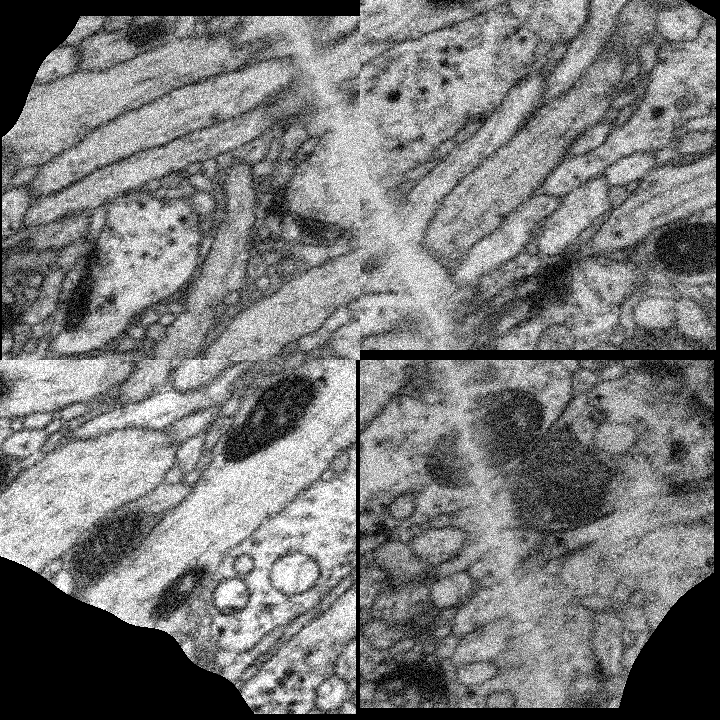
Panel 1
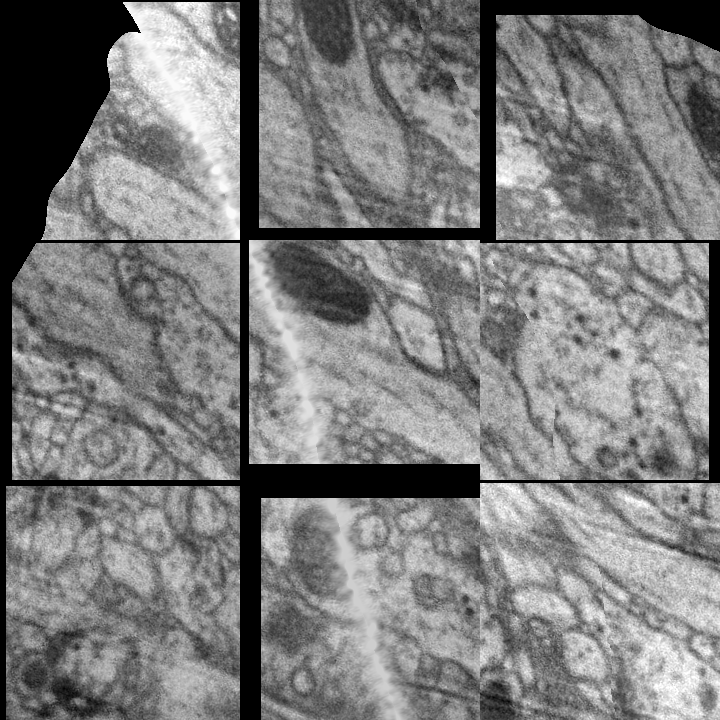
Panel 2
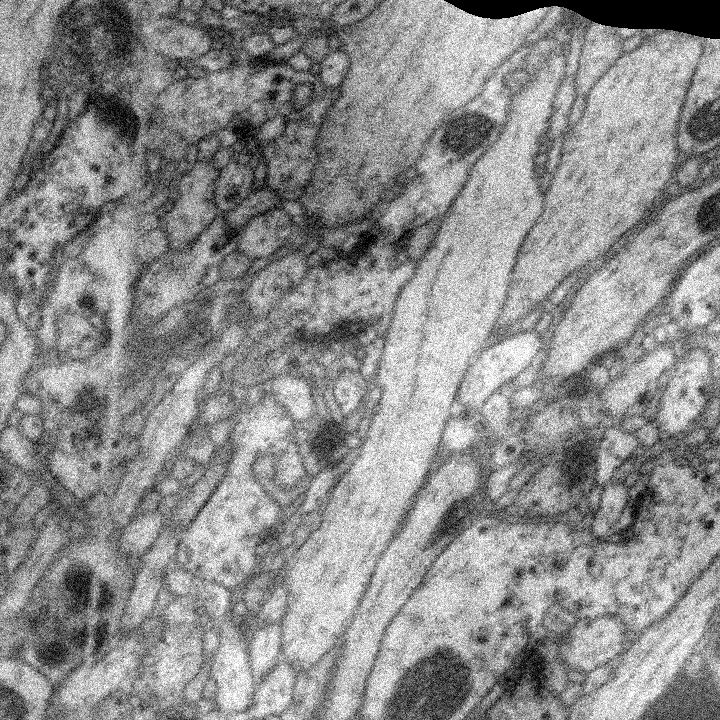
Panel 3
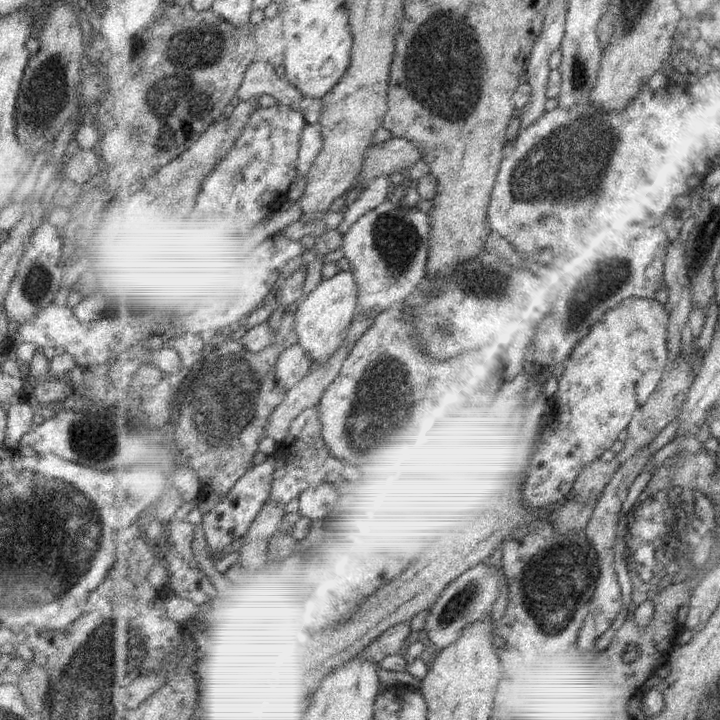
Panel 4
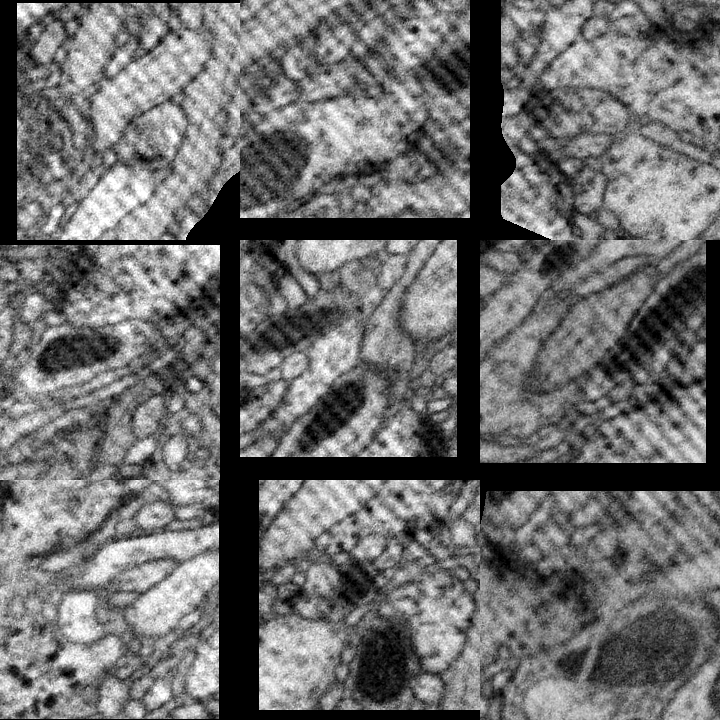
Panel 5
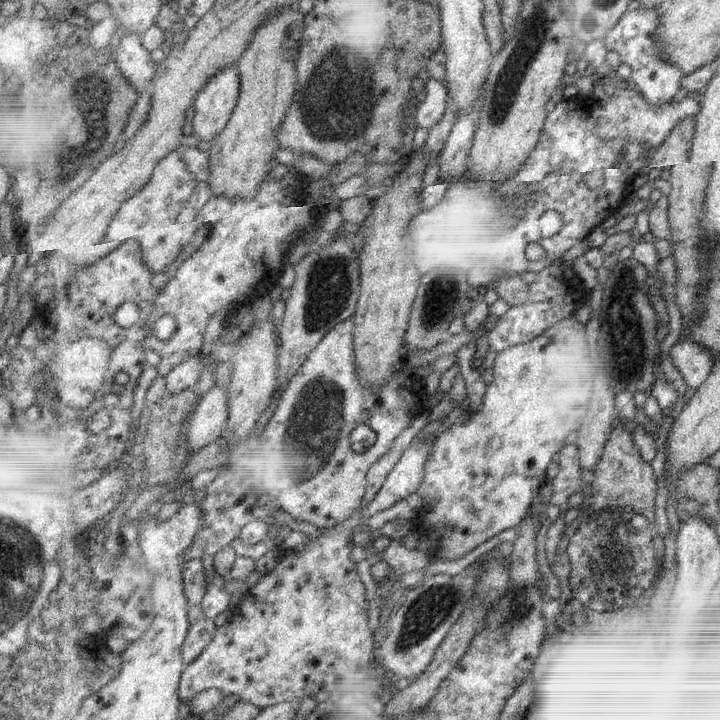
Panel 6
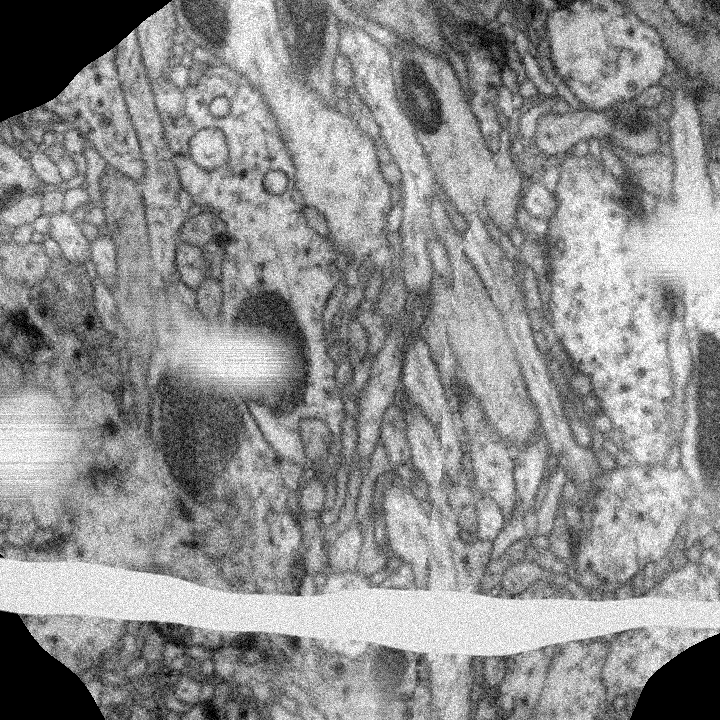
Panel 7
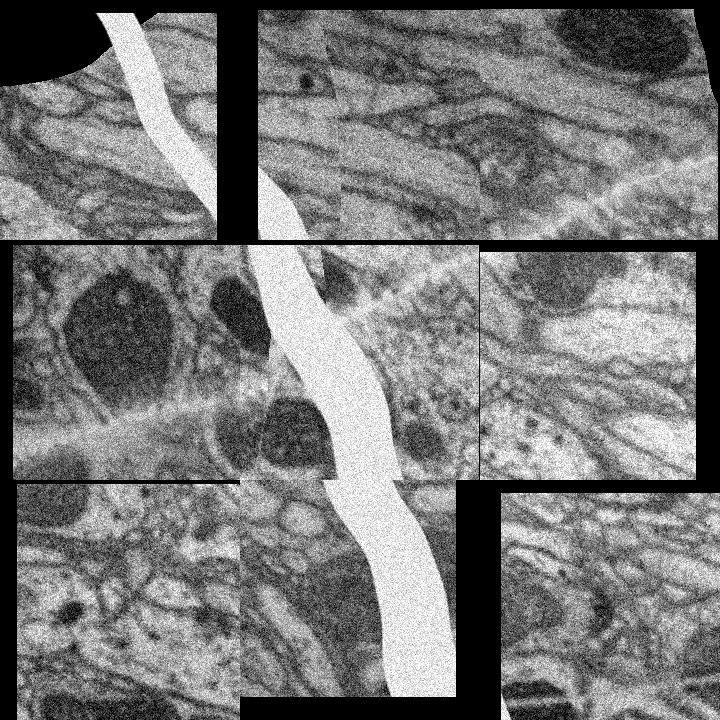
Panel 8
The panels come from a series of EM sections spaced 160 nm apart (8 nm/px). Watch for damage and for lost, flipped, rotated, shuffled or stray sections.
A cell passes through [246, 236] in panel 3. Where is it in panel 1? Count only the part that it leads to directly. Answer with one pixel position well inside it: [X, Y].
[436, 545]

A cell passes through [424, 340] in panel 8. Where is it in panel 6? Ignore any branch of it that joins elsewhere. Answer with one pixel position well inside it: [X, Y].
[310, 471]

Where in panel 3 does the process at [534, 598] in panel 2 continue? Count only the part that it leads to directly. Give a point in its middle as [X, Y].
[266, 651]

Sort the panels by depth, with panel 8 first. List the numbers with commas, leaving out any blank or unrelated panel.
8, 4, 6, 5, 7, 1, 2, 3

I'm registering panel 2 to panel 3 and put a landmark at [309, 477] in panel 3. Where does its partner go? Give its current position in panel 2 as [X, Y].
[463, 552]

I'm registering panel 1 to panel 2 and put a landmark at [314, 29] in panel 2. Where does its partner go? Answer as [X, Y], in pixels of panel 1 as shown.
[19, 395]

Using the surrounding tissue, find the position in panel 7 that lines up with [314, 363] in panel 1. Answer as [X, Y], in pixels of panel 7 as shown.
[407, 214]

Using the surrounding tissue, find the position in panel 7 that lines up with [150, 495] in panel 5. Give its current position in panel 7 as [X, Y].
[291, 471]

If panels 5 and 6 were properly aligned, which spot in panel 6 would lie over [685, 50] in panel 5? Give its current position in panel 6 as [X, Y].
[283, 618]

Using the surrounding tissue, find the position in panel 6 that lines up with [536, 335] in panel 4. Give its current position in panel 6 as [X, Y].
[469, 366]

